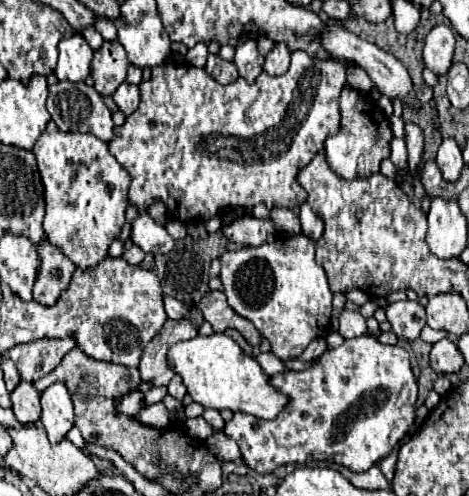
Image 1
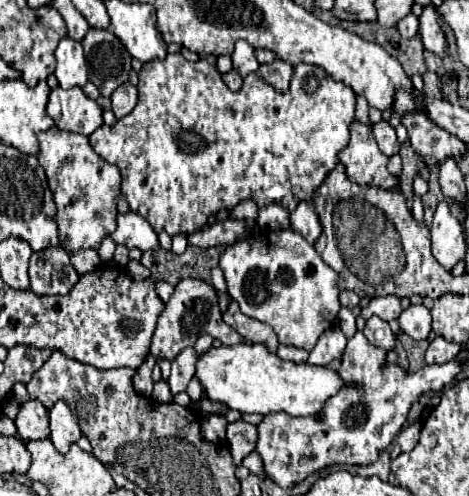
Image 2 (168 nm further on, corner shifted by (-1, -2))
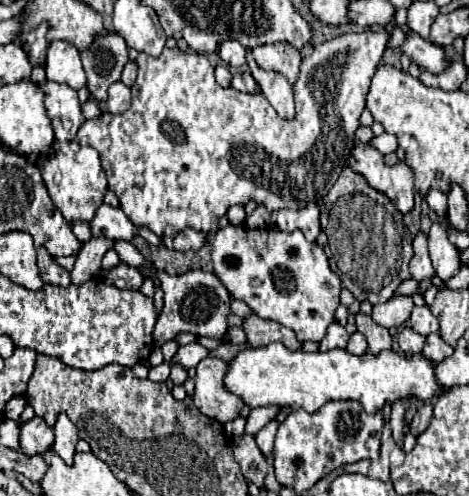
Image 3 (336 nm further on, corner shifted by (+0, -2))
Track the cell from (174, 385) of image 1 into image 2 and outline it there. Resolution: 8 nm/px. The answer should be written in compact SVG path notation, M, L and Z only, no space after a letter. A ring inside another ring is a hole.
M185 347L173 361L171 361L171 375L169 375L169 387L171 393L177 395L187 389L187 383L195 375L195 363L197 353L193 347Z

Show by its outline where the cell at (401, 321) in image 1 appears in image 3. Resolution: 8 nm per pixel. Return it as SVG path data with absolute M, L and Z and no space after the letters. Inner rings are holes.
M414 307L410 315L410 327L426 337L430 333L438 333L438 319L430 313L428 307Z

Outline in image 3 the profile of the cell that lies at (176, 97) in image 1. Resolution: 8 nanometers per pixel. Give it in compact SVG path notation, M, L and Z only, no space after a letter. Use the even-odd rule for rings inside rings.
M388 25L386 31L382 31L382 33L346 33L346 35L332 39L332 41L312 47L304 55L304 61L300 67L300 77L294 83L294 101L296 101L296 117L294 119L282 119L274 111L274 107L268 105L268 101L264 99L264 95L260 91L258 93L240 93L240 91L234 91L232 87L220 87L214 81L214 67L210 65L210 61L202 53L194 53L194 51L182 53L178 47L176 49L166 47L160 53L160 57L156 57L156 59L146 53L140 53L136 59L138 77L132 85L132 107L122 115L102 113L102 117L98 117L96 121L88 119L78 129L78 143L90 145L100 153L102 167L106 169L106 175L108 175L108 189L112 189L118 195L120 207L128 215L128 219L138 227L148 227L156 235L174 237L178 231L184 231L186 227L208 231L210 235L214 235L218 231L218 219L228 211L228 207L246 205L248 201L256 201L258 205L264 205L268 211L276 211L276 209L284 209L284 207L286 209L302 209L302 207L308 207L310 203L320 203L322 197L328 193L328 189L332 189L332 185L336 183L340 171L346 167L346 159L354 147L354 133L360 127L360 115L364 111L364 97L370 87L370 79L382 59L382 53L386 51L390 31L392 31L392 25Z

